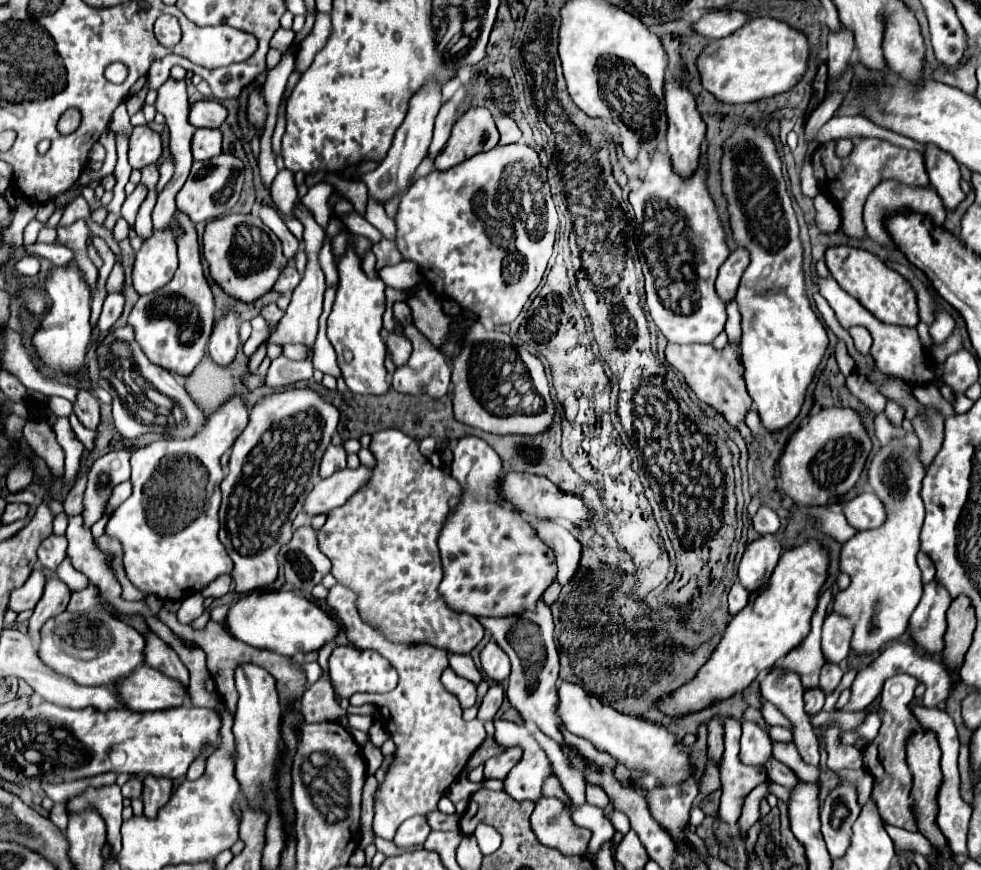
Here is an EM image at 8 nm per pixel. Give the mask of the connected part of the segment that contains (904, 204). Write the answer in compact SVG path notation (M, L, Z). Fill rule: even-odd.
M882 180L874 190L872 194L868 196L866 200L866 206L864 206L864 226L866 226L866 234L884 244L884 246L894 246L886 228L884 228L884 216L890 214L890 212L896 212L896 210L902 210L902 208L910 208L914 212L920 212L920 214L926 214L934 220L934 224L944 224L944 218L946 218L946 208L940 200L940 196L936 194L934 188L930 186L912 186L912 184L902 184L900 180Z

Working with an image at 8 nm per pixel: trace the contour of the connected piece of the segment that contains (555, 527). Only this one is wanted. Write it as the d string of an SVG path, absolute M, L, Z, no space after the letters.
M538 520L532 522L532 528L538 532L538 538L554 550L558 566L558 582L564 586L576 572L580 560L580 542L570 530L560 526L556 520Z

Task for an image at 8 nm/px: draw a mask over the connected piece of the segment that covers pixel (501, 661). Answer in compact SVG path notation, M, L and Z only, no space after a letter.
M490 640L480 652L480 662L482 662L482 670L486 672L486 676L494 682L504 682L510 674L508 656L494 640Z

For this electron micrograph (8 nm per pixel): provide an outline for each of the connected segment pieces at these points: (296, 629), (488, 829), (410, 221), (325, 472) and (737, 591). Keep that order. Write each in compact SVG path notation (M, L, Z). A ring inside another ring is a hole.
M286 590L252 592L242 596L238 604L232 606L226 618L226 626L228 632L240 642L270 650L280 656L304 656L308 652L316 652L328 642L334 642L340 632L338 620L322 610L316 602Z
M480 824L474 832L476 840L478 840L478 846L480 846L480 852L482 854L492 854L498 846L500 846L500 834L492 828L492 826L486 826L486 824Z
M518 142L518 144L496 146L496 148L488 150L488 152L472 156L470 160L466 160L466 162L462 162L462 164L446 170L446 172L434 170L426 178L420 178L410 188L410 192L406 192L406 196L400 202L398 216L396 216L396 228L398 228L398 232L396 232L396 236L398 236L398 250L402 252L404 260L412 260L412 262L416 262L420 266L420 270L424 274L424 280L430 284L430 288L438 296L448 296L448 298L456 300L462 308L472 310L476 316L480 316L480 318L492 318L494 324L508 324L508 322L512 322L520 314L520 310L524 308L526 300L538 288L538 284L540 284L540 280L544 276L548 258L552 254L554 234L556 234L556 228L558 228L558 214L556 214L552 196L550 196L550 186L548 186L548 180L546 180L546 168L542 166L542 162L538 158L538 152L534 148Z
M330 446L322 456L320 476L328 478L336 470L344 470L344 468L346 468L346 452L344 452L344 448L342 446Z
M736 582L736 584L730 588L730 592L728 592L730 614L732 614L732 616L738 614L738 612L746 606L746 602L748 602L748 592L746 592L746 588L742 588L740 582Z

